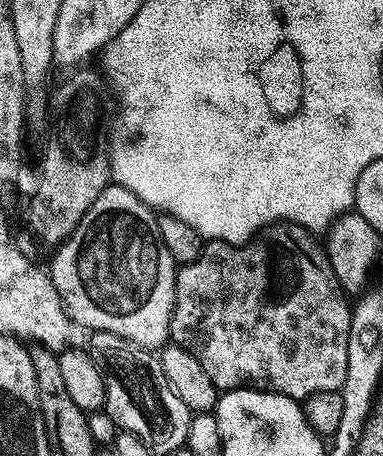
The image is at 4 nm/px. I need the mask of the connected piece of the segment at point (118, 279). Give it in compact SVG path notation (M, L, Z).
M110 185L95 197L95 205L87 209L83 221L56 248L53 264L48 264L49 276L74 324L86 327L86 332L106 331L140 347L160 349L169 339L169 322L175 305L175 285L178 264L173 262L163 237L159 237L157 215L135 193L126 187Z

